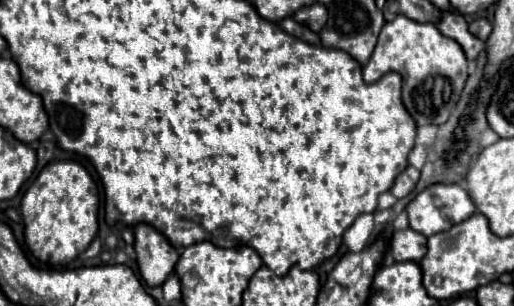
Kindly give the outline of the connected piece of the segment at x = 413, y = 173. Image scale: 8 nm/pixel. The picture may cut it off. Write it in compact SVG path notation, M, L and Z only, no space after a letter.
M406 167L406 169L396 177L396 181L394 181L390 193L392 193L396 199L406 197L406 195L416 187L418 177L420 177L420 171L418 171L418 169L414 169L414 167Z

